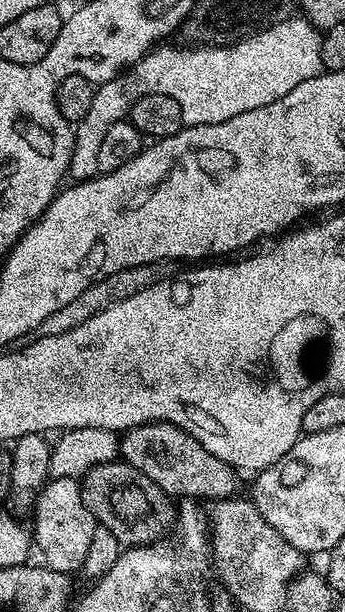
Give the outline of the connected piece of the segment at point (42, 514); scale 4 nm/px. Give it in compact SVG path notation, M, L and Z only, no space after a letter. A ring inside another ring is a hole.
M62 478L48 479L38 500L35 501L33 517L33 540L43 551L46 567L75 574L83 568L85 558L89 554L89 546L93 542L93 530L97 527L93 514L85 506L81 498L81 484L78 479L64 480Z

